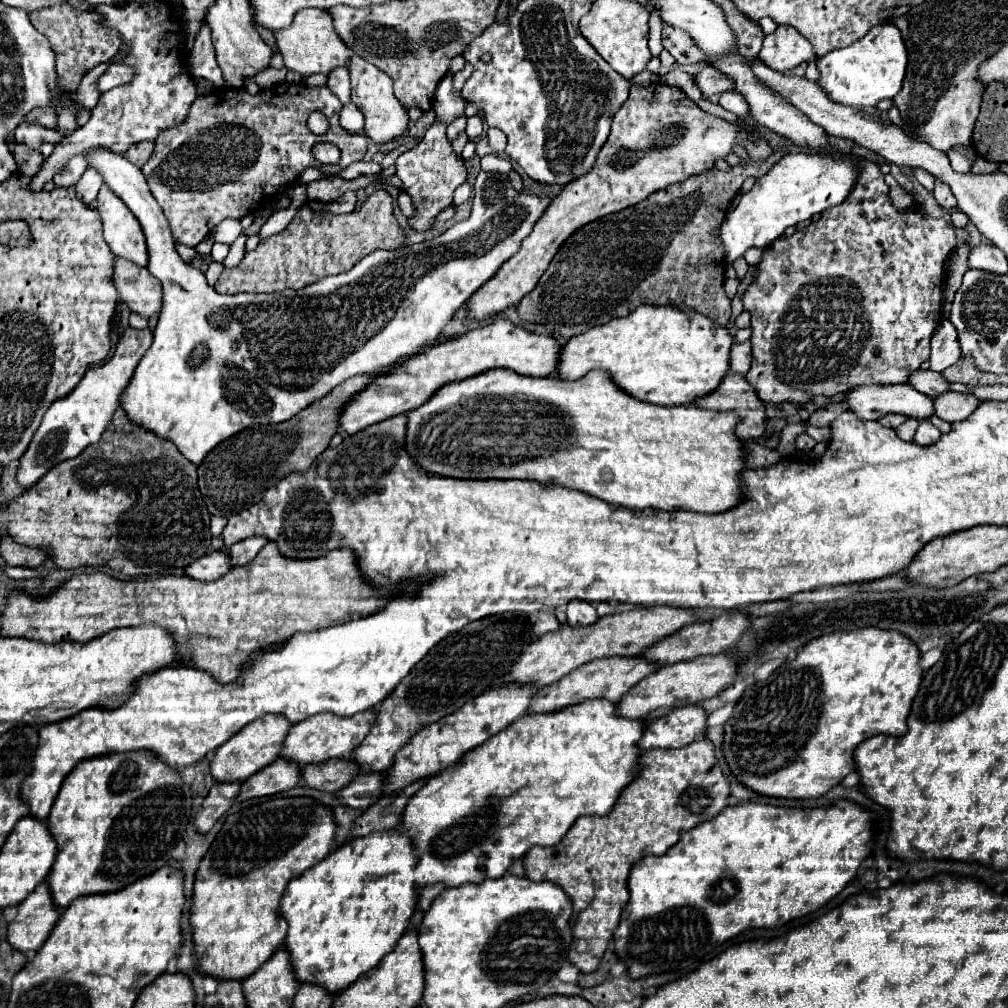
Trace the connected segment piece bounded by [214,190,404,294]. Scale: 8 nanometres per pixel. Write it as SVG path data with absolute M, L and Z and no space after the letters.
M374 190L360 210L344 216L332 216L328 212L318 216L312 208L308 208L308 204L304 204L280 234L260 240L254 250L244 254L238 266L224 268L214 288L220 294L304 288L322 276L348 272L358 260L378 248L396 250L402 242L404 236L392 214L392 198L386 190Z

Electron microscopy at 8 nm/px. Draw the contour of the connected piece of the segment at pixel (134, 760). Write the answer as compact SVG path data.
M150 752L108 754L80 762L72 774L66 776L46 822L58 848L56 860L46 878L50 896L56 900L54 904L64 910L74 898L116 892L156 872L172 860L172 850L182 840L190 818L190 788L182 782L178 772L172 772L172 768L160 764L160 760L156 760Z

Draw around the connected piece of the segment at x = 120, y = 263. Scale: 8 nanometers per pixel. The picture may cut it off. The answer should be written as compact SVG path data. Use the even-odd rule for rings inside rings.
M114 256L112 282L132 312L152 318L162 308L162 288L146 268L140 268L124 258Z

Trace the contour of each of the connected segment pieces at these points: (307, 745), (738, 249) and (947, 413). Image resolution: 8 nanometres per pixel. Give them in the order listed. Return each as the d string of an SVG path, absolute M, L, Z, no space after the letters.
M376 710L364 712L364 716L352 716L352 720L340 720L340 716L320 714L320 716L310 716L304 720L304 724L294 724L282 742L280 758L286 762L294 762L298 766L308 766L308 764L322 764L332 758L348 758L350 752L364 740L364 736L370 732L372 724L376 718Z
M796 152L780 158L764 176L756 180L752 190L740 198L740 204L728 212L720 228L726 260L734 262L750 246L766 248L782 236L788 226L796 226L830 206L842 204L854 190L858 174L860 170L850 158L836 160L830 154L824 156L820 152Z
M946 392L940 394L934 400L934 408L936 408L936 416L944 422L960 422L964 418L968 418L980 404L982 400L978 400L972 394L958 394L958 392Z

